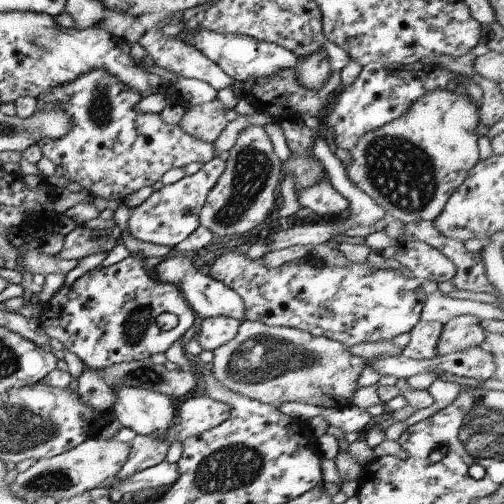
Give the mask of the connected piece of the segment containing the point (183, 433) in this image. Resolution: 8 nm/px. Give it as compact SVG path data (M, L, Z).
M192 394L177 410L175 440L182 441L188 436L198 435L200 432L221 424L227 420L229 409L228 404L223 401L205 395Z

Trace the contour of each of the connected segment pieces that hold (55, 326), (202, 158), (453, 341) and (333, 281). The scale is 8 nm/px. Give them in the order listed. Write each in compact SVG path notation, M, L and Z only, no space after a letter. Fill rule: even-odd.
M131 256L108 266L107 268L83 273L70 286L61 285L54 295L42 305L38 321L42 331L48 338L61 342L65 351L73 352L85 367L104 370L117 363L128 363L148 359L151 354L165 352L169 345L183 335L193 324L194 312L182 297L180 290L172 284L162 283L154 279L150 264L142 256ZM170 312L177 317L174 328L163 331L155 325L158 314Z
M89 69L76 76L73 80L61 83L50 88L41 95L37 95L34 112L43 111L58 105L70 117L70 131L58 139L37 139L42 156L48 158L63 168L62 177L71 183L79 183L81 188L88 190L92 197L105 198L105 200L118 200L123 202L125 196L131 192L150 187L171 167L183 167L189 162L207 162L216 152L213 143L197 140L181 130L181 127L163 122L159 113L144 113L136 111L136 104L143 98L135 89L125 86L115 75L101 69Z
M459 315L442 324L436 354L439 356L469 347L485 345L486 333L479 325L480 320L473 315Z
M232 250L220 256L205 270L211 278L221 281L235 291L243 301L244 320L259 321L268 327L291 327L307 331L314 337L325 337L348 347L368 342L390 340L397 334L409 332L420 320L426 291L413 276L403 278L397 270L376 270L368 262L345 267L328 267L312 259L294 266L279 266L267 270L262 258L250 261Z

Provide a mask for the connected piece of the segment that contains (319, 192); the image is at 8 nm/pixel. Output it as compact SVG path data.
M327 180L318 182L297 193L300 207L309 208L313 214L341 218L348 212L348 202Z

